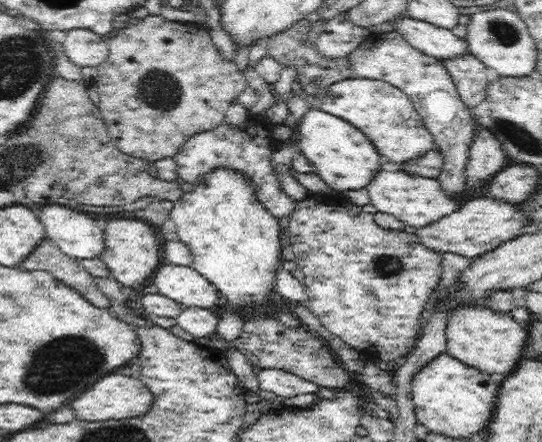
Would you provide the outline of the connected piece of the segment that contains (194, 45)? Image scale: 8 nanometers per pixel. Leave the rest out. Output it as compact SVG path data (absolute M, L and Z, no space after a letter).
M146 16L138 24L115 30L107 37L109 53L95 77L101 117L110 139L127 155L154 162L173 157L195 134L222 124L226 110L249 84L234 61L220 55L211 42L206 25L170 22L164 16Z

